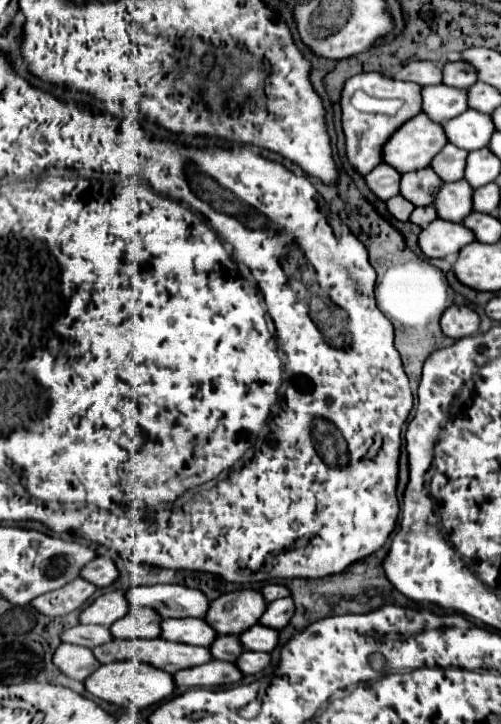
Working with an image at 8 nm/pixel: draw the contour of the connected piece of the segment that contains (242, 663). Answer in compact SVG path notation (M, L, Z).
M245 651L243 655L239 655L237 659L237 667L241 671L245 671L245 675L253 675L263 671L267 665L271 663L271 655L269 653L255 653L255 651Z

